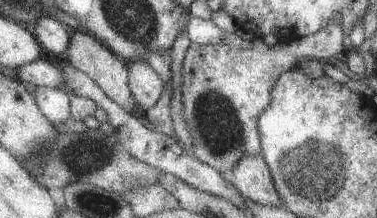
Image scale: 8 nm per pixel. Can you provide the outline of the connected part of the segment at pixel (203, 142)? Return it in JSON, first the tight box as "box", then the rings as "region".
{"box":[182,21,343,182],"region":[[[340,21],[325,24],[313,34],[295,38],[288,44],[267,46],[261,37],[251,37],[253,48],[239,49],[227,45],[201,45],[191,42],[184,60],[182,84],[183,116],[195,140],[193,155],[213,167],[232,182],[232,169],[243,156],[260,152],[257,114],[271,102],[271,88],[281,72],[289,70],[303,58],[327,62],[342,57],[343,28]]]}

